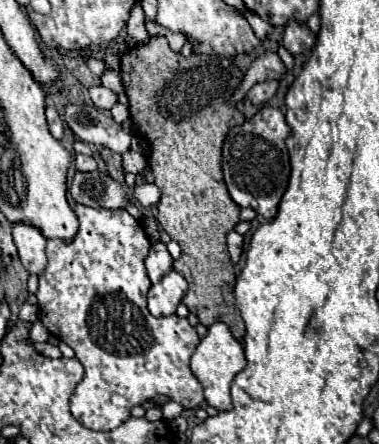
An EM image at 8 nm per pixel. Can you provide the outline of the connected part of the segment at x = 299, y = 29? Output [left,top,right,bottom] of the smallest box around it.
[282,21,316,55]

